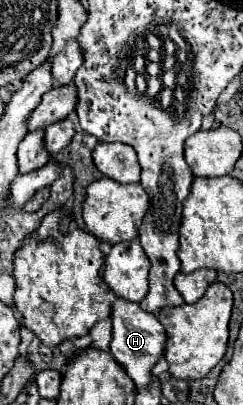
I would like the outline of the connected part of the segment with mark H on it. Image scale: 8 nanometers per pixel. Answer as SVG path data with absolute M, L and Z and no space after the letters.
M116 299L112 303L112 341L110 341L110 353L112 357L126 369L126 373L132 377L138 389L148 387L154 381L154 365L164 357L164 347L168 341L168 335L162 327L162 323L156 319L156 315L150 315L140 309L138 303Z

